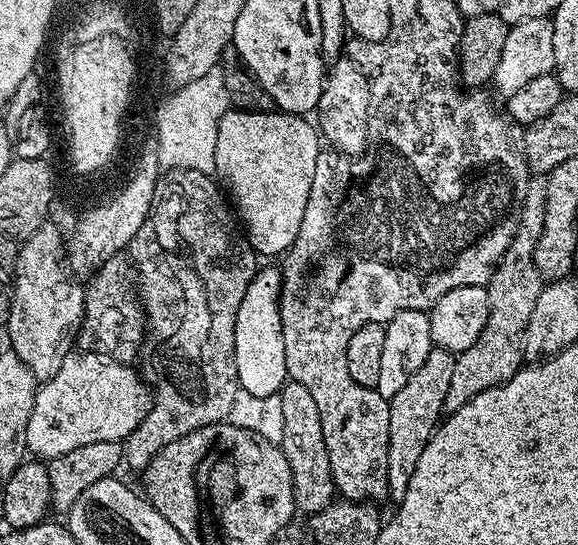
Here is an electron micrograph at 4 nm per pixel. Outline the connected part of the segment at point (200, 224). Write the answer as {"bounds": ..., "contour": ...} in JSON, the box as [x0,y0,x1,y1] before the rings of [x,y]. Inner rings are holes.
{"bounds":[125,170,257,472],"contour":[[[174,170],[169,178],[165,178],[163,182],[159,183],[159,189],[154,192],[153,204],[149,208],[149,216],[145,220],[145,224],[141,224],[137,236],[133,236],[129,247],[130,261],[135,266],[136,264],[139,265],[137,294],[141,299],[142,309],[145,311],[146,337],[142,342],[141,361],[143,360],[143,368],[141,367],[141,374],[153,391],[150,412],[141,420],[140,426],[125,439],[125,462],[126,465],[131,465],[135,472],[142,471],[143,467],[149,464],[149,460],[153,460],[153,456],[157,456],[157,452],[161,452],[166,446],[173,444],[173,440],[181,440],[181,436],[185,436],[202,426],[224,421],[230,415],[233,400],[240,392],[237,364],[235,363],[237,308],[241,308],[241,296],[245,296],[245,288],[251,283],[255,275],[257,255],[251,243],[247,241],[246,233],[241,229],[228,199],[224,197],[221,190],[221,195],[219,195],[218,189],[220,190],[220,187],[212,175],[202,174],[196,170]]]}

